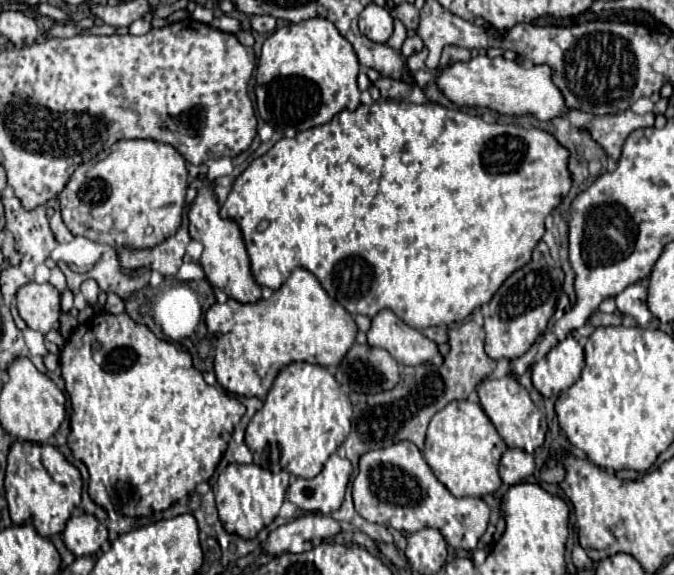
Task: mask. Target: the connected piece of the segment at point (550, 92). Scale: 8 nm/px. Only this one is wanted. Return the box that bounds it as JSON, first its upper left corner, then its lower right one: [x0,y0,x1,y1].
[439,55,571,121]

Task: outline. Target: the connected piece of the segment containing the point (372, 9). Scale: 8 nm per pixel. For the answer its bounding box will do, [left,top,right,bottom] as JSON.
[359,3,393,43]

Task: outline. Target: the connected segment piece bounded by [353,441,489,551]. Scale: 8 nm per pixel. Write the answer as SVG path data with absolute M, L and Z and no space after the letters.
M411 441L375 449L361 457L359 475L353 481L353 501L357 513L367 521L389 525L405 533L433 527L441 531L451 547L467 551L477 547L477 541L489 523L487 503L479 497L453 497L449 489L433 475L421 451Z

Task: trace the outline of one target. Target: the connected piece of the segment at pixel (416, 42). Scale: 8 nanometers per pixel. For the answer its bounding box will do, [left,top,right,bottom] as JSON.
[401,35,423,57]

